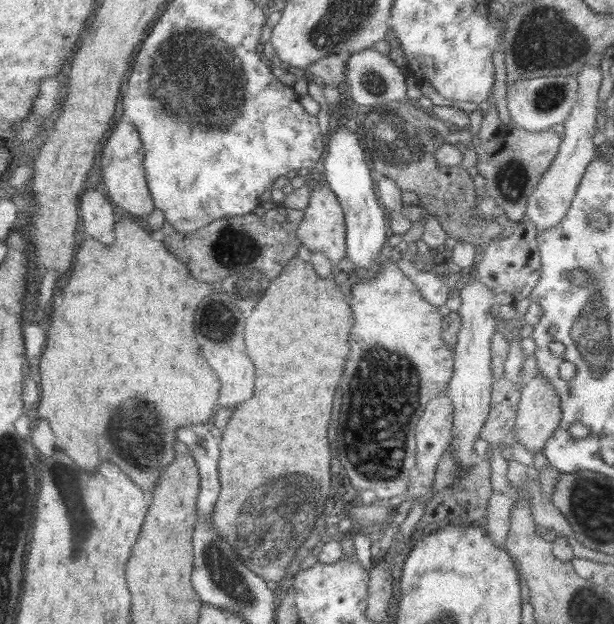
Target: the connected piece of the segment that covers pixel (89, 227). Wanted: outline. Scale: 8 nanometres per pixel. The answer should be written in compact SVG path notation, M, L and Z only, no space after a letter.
M87 189L79 198L85 236L110 246L115 239L116 214L111 201L100 191Z

